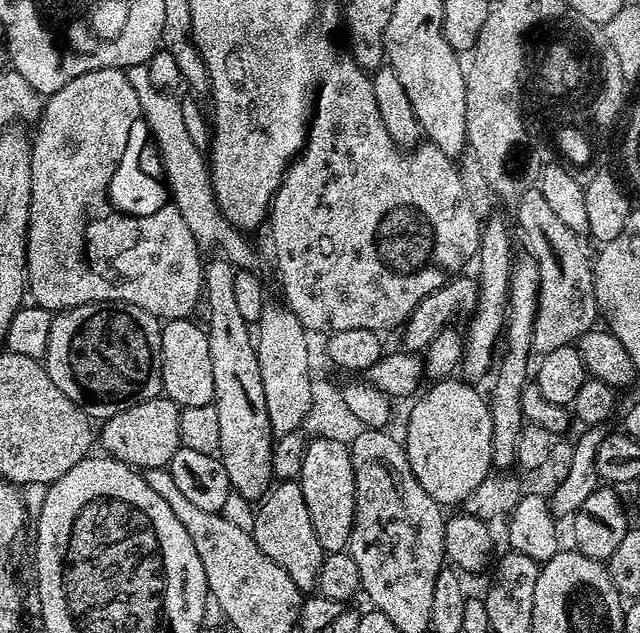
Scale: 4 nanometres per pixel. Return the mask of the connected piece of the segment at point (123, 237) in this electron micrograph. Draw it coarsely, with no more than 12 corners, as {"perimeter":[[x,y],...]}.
{"perimeter":[[127,70],[43,100],[26,287],[37,307],[195,316],[176,204],[108,186],[141,118]]}

